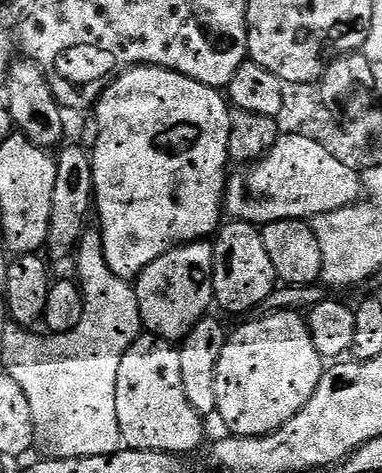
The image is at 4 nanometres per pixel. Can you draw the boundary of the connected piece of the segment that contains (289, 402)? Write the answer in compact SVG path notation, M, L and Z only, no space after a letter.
M279 310L276 314L265 313L263 317L238 327L233 334L231 331L216 369L216 414L224 421L228 429L225 431L237 438L261 438L282 428L314 396L314 388L318 388L318 380L326 369L325 359L314 348L308 323L297 311Z

